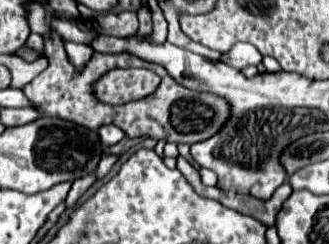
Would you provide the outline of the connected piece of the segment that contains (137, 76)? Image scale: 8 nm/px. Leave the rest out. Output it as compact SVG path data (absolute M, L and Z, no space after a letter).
M112 69L94 83L94 93L102 103L122 105L152 95L160 79L148 69Z

